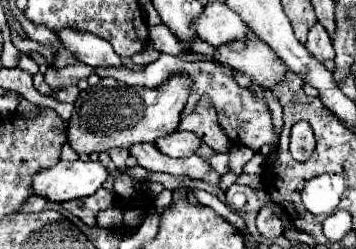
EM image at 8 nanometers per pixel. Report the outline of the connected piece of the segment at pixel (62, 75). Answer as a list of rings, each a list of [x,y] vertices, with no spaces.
[[[76,61],[74,65],[68,65],[68,67],[62,67],[62,69],[52,69],[48,67],[48,71],[44,73],[44,79],[50,87],[54,85],[60,85],[60,87],[68,87],[72,83],[78,83],[80,79],[88,79],[90,75],[94,73],[92,67],[88,65],[82,65],[80,61]]]

